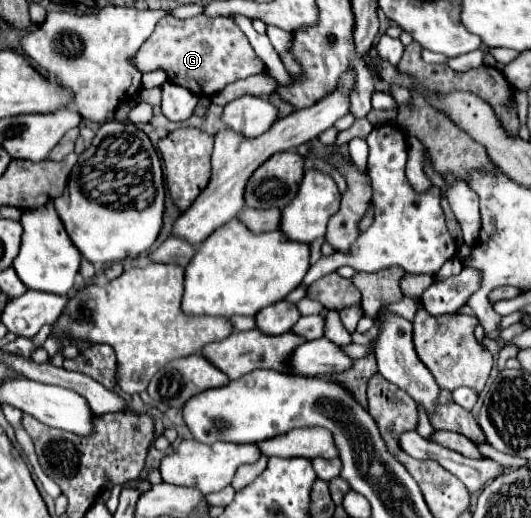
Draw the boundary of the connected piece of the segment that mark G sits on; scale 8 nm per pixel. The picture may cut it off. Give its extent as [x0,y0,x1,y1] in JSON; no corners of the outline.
[135,16,265,96]

